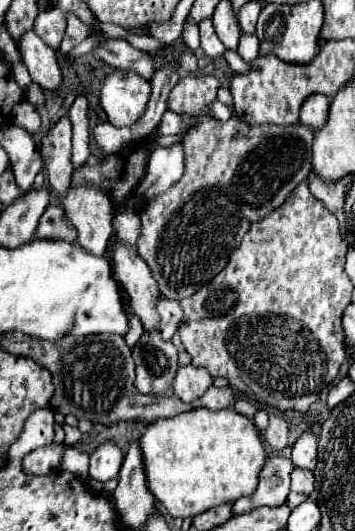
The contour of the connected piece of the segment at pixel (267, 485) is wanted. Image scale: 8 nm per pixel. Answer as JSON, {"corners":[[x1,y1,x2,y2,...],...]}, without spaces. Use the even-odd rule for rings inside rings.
{"corners":[[271,457,267,459,259,485,251,497,243,497,235,501,233,511,237,515,251,513,257,507,279,507,287,501,289,495,289,473,293,471,293,463,289,457]]}

